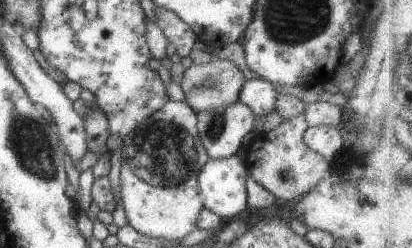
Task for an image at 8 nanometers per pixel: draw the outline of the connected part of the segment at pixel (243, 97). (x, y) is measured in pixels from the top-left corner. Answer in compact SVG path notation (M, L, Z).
M262 78L246 80L239 90L238 100L252 110L256 120L272 110L275 111L275 103L280 93L273 83Z

